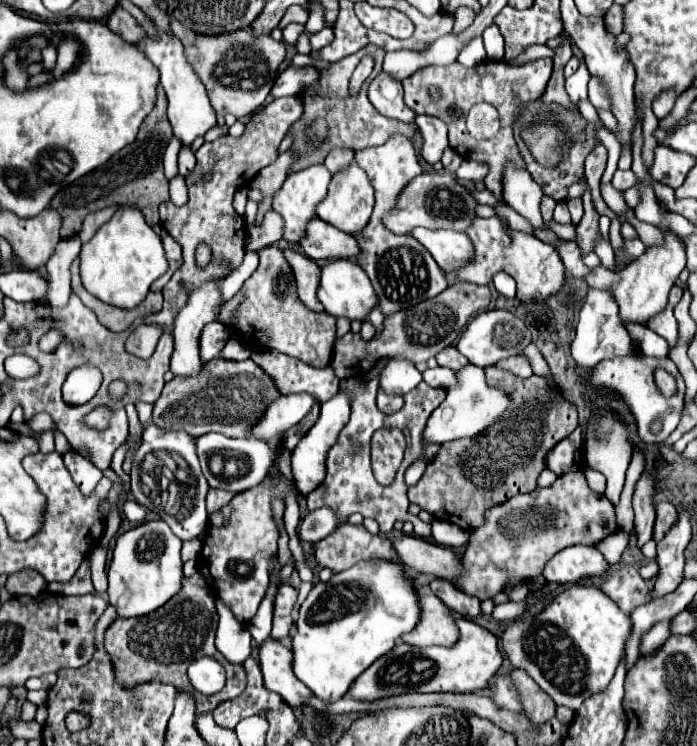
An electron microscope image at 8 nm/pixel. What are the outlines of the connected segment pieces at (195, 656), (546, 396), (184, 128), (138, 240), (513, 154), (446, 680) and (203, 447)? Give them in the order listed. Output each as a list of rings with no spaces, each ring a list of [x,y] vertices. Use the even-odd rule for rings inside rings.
[[[196,572],[190,578],[184,578],[182,590],[178,596],[170,598],[158,612],[152,612],[150,616],[140,618],[116,618],[106,634],[104,634],[104,648],[112,658],[114,676],[118,680],[118,686],[132,690],[140,684],[146,684],[148,680],[160,680],[162,684],[174,684],[178,690],[186,690],[196,700],[196,716],[212,712],[220,702],[236,698],[246,688],[246,672],[242,664],[230,664],[214,646],[214,634],[218,626],[218,616],[214,608],[214,594],[210,586],[206,584],[204,576]],[[204,656],[210,656],[218,660],[226,670],[226,686],[206,698],[190,688],[186,670],[194,660],[200,660]]]
[[[488,366],[486,368],[486,380],[490,386],[504,388],[512,394],[512,406],[504,412],[504,416],[492,424],[486,432],[482,432],[476,438],[470,440],[454,440],[442,444],[440,454],[428,464],[420,484],[410,488],[410,502],[418,504],[422,510],[428,510],[438,520],[448,520],[456,526],[460,522],[484,522],[484,512],[510,500],[512,496],[532,492],[536,488],[536,478],[544,470],[544,456],[554,448],[556,442],[560,442],[566,434],[570,434],[578,426],[578,414],[576,406],[570,404],[562,392],[556,392],[548,386],[548,382],[540,376],[530,378],[506,378],[506,372]]]
[[[154,24],[154,28],[156,28],[156,36],[152,38],[152,36],[146,34],[136,46],[138,46],[138,50],[142,50],[142,52],[146,54],[146,58],[148,58],[148,60],[158,68],[158,72],[160,72],[160,84],[164,86],[164,92],[166,92],[166,96],[168,96],[168,120],[170,120],[170,124],[172,124],[174,136],[178,136],[178,138],[182,140],[182,144],[192,144],[196,136],[204,136],[204,134],[216,124],[216,112],[214,112],[214,108],[212,108],[212,104],[210,104],[210,100],[208,100],[208,96],[206,96],[206,88],[204,88],[202,80],[198,80],[198,74],[194,72],[194,68],[190,68],[190,62],[186,60],[186,52],[184,52],[182,42],[180,42],[174,34],[164,32],[162,28],[158,28],[156,24]]]
[[[120,208],[90,242],[82,244],[80,276],[84,288],[98,300],[116,308],[136,308],[148,294],[150,284],[168,270],[160,236],[146,224],[140,210]]]
[[[542,58],[534,60],[522,66],[508,66],[504,62],[494,62],[486,60],[474,68],[462,68],[462,64],[454,62],[450,66],[426,66],[420,72],[414,72],[414,76],[408,76],[402,86],[404,86],[404,102],[410,110],[416,114],[430,114],[446,122],[448,126],[448,140],[454,152],[476,160],[484,162],[490,170],[488,176],[484,178],[486,190],[494,192],[498,200],[502,200],[502,176],[506,164],[514,164],[516,168],[526,168],[526,162],[518,150],[518,144],[514,140],[514,122],[518,120],[524,104],[534,102],[542,96],[546,90],[546,84],[552,74],[552,58]],[[430,86],[436,86],[440,96],[432,98],[430,96]],[[476,102],[490,102],[496,106],[500,112],[500,132],[490,138],[490,140],[474,140],[474,136],[468,132],[468,114],[472,110],[472,104]]]
[[[466,618],[456,620],[456,626],[460,630],[460,638],[448,648],[414,648],[410,644],[398,642],[386,656],[380,656],[370,668],[366,668],[366,672],[362,672],[362,676],[358,676],[348,696],[360,702],[376,702],[408,692],[476,692],[488,688],[488,680],[502,664],[498,638]]]
[[[206,434],[196,438],[196,454],[200,458],[202,474],[206,476],[210,488],[222,488],[230,492],[244,492],[248,488],[258,486],[264,476],[268,474],[268,468],[276,464],[280,472],[288,478],[291,486],[295,485],[292,472],[290,472],[290,452],[282,448],[278,454],[268,448],[262,440],[250,440],[250,438],[228,438],[222,434]]]

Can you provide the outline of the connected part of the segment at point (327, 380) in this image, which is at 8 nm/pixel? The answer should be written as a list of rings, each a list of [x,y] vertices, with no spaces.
[[[274,350],[254,352],[252,358],[276,380],[280,394],[308,392],[320,402],[326,402],[340,388],[340,380],[336,378],[330,366],[310,368],[310,366],[304,366],[302,360],[274,352]]]

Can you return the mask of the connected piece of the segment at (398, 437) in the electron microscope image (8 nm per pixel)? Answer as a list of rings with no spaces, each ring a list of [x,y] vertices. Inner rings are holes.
[[[380,428],[372,438],[372,470],[378,483],[383,486],[392,484],[403,460],[407,447],[405,435],[398,428]]]

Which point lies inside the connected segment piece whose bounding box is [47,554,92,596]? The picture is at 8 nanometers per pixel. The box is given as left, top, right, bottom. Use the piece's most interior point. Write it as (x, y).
(81, 583)

